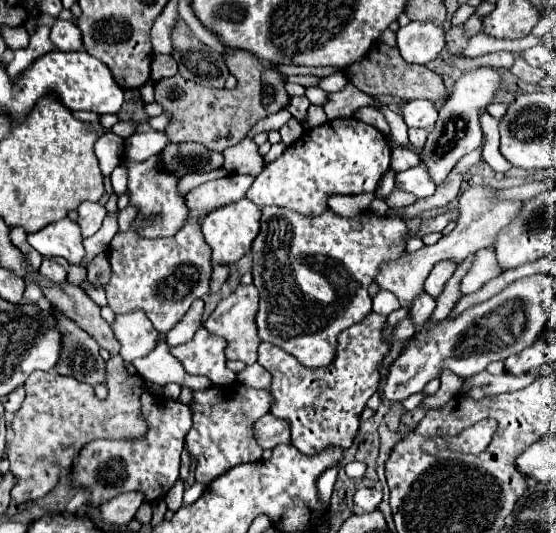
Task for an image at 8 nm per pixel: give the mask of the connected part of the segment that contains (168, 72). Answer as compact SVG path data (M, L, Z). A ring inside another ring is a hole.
M156 54L152 60L152 82L158 82L162 78L172 78L178 74L178 64L168 54Z

